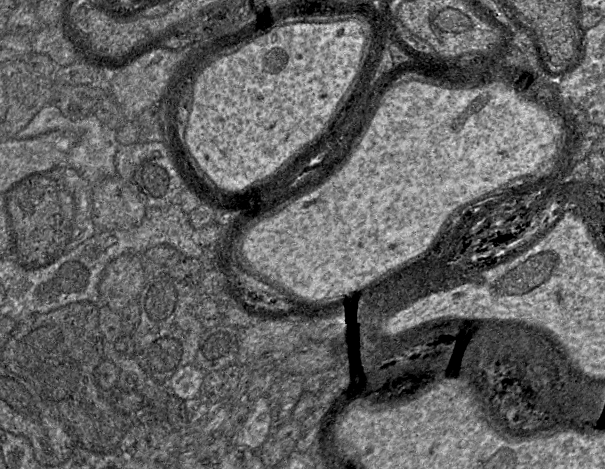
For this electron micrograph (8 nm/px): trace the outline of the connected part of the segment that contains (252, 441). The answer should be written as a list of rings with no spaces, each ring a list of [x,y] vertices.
[[[266,396],[249,404],[249,412],[240,428],[230,437],[232,446],[258,451],[271,432],[270,405]]]

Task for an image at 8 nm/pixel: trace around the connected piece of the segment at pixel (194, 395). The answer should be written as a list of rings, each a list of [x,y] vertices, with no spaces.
[[[195,364],[186,365],[177,370],[168,380],[167,388],[172,395],[186,403],[195,402],[199,396],[205,372]]]

